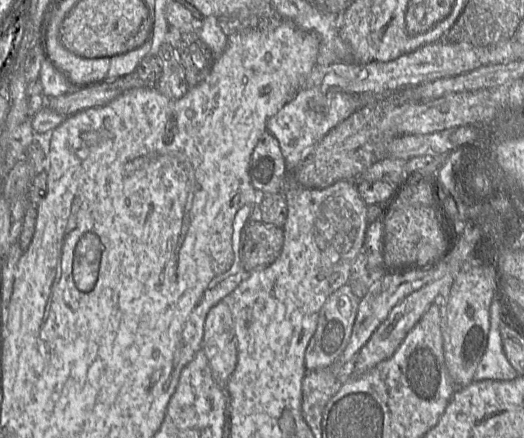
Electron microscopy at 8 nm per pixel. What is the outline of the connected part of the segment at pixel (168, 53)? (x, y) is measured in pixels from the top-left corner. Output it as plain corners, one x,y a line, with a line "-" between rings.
169,26
166,39
161,44
157,53
162,71
156,88
172,100
182,98
190,89
177,54
177,43
180,34
181,32

